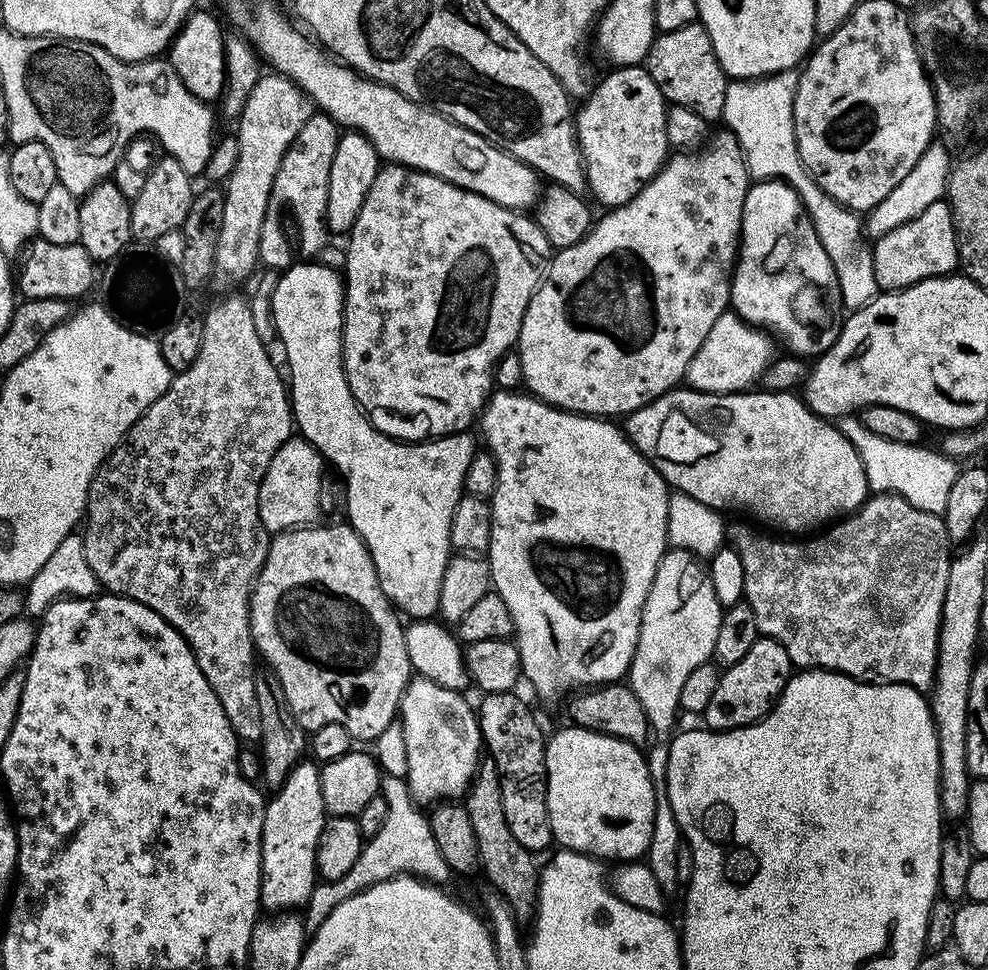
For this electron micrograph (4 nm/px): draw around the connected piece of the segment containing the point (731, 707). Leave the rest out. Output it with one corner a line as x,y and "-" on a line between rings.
758,639
739,662
721,671
720,681
702,714
702,720
714,732
729,732
731,728
745,728
763,720
772,711
793,675
794,665
790,654
786,654
786,646
777,640

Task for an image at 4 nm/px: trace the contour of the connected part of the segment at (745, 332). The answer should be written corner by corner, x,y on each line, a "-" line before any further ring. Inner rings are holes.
731,310
723,312
715,320
710,333
706,334
705,341
691,359
684,379
687,387
706,393
749,389
773,359
774,353
769,341
771,342
771,339
763,329
745,323

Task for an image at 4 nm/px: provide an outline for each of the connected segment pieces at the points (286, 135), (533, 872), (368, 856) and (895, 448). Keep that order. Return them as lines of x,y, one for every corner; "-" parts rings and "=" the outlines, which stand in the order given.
264,74
258,82
254,82
254,90
250,90
250,98
246,98
246,106
235,121
234,135
237,138
238,156
234,163
232,175
226,180
224,192
224,213
222,214
222,230
218,234
218,250
216,251
216,269
228,280
244,280
255,268
260,259
260,234
262,222
266,218
266,210
270,202
270,190
274,186
274,178
278,174
278,166
282,166
282,158
286,150
298,138
298,130
306,126
306,122
314,114
312,99
303,92
288,76
=
490,758
481,759
476,777
466,793
466,807
474,835
478,837
478,854
482,873
495,891
510,902
510,910
517,921
531,921
536,914
536,898
540,895
540,874
535,866
533,853
526,850
514,839
514,834
506,822
506,810
502,806
502,782
498,770
=
381,775
380,795
386,798
386,822
376,834
366,840
358,862
354,862
352,869
346,873
346,878
316,883
302,912
305,933
316,932
318,926
322,926
326,918
330,918
333,910
346,902
346,898
354,898
354,894
365,892
378,882
386,882
396,876
415,876
440,886
445,883
444,879
449,879
446,858
442,858
438,851
438,842
434,842
428,817
410,794
407,779
403,776
=
852,414
839,417
838,427
843,436
850,438
850,446
858,450
858,458
862,458
868,486
873,493
892,492
895,496
906,498
910,506
918,506
918,510
943,514
950,486
954,486
958,471
957,461
920,444
886,442
886,438
878,438
878,434
866,430
860,419

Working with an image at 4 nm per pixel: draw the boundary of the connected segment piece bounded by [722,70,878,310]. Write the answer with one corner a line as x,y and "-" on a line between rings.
799,71
776,72
772,76
761,76
758,80
732,80
726,90
726,106
722,117
727,131
738,138
738,142
744,151
744,161
748,167
749,177
753,181
782,180
789,184
804,203
804,209
812,220
814,230
826,250
826,254
832,260
836,271
836,281
840,287
840,304
848,307
848,310
861,308
878,295
876,279
874,278
874,262
871,251
860,245
860,232
862,236
862,220
857,213
852,212
846,206
834,202
834,198
827,196
818,186
816,179
806,170
802,158
798,154
798,142
794,134
794,94
798,90

